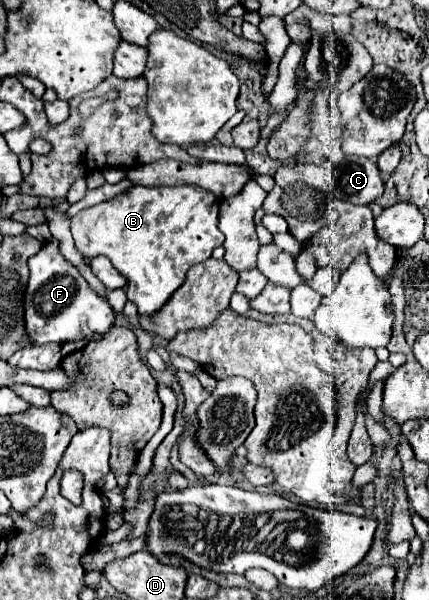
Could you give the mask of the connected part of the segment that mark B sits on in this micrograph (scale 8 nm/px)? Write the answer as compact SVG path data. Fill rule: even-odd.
M133 185L129 191L115 195L109 201L99 205L81 209L75 217L71 217L71 233L75 239L75 247L87 259L97 255L105 255L111 259L113 267L119 269L121 275L127 277L127 299L137 305L139 315L153 317L173 295L175 289L185 281L187 271L211 257L213 249L223 243L223 233L217 227L219 215L219 199L195 185L181 187L141 187Z

